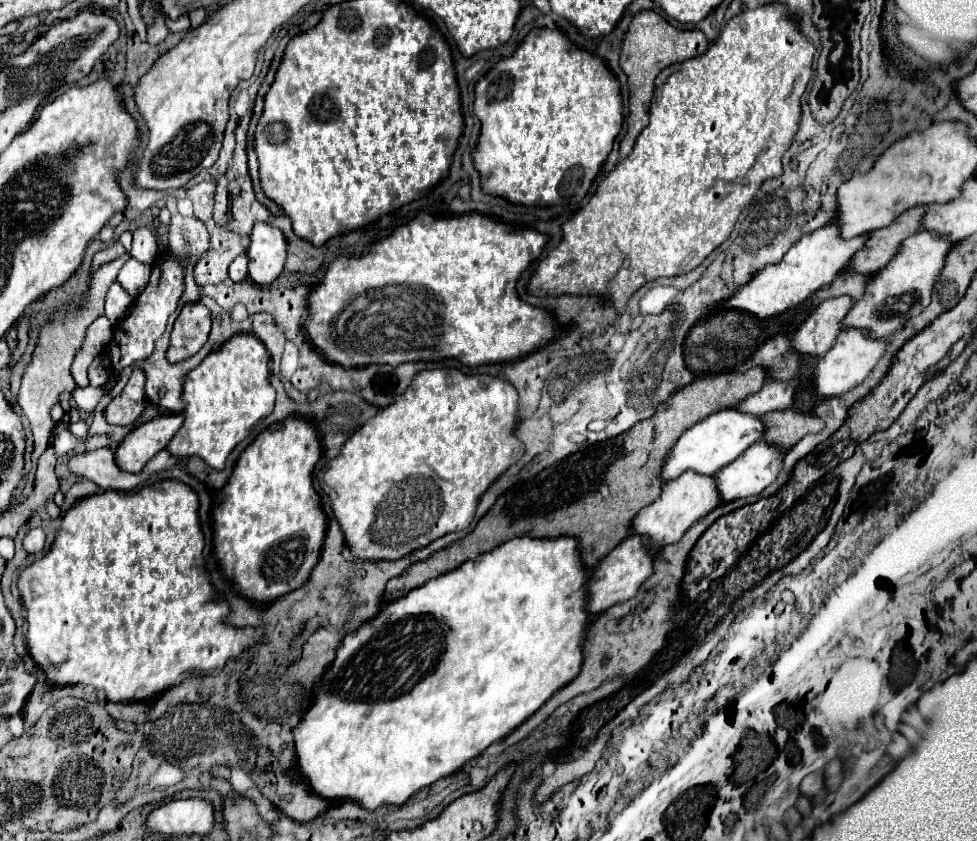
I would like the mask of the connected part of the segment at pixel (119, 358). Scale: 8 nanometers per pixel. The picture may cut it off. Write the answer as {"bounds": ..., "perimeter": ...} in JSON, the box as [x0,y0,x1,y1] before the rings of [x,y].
{"bounds":[104,255,184,373],"perimeter":[[[172,255],[156,261],[148,287],[132,303],[128,315],[118,323],[110,343],[104,349],[104,353],[110,357],[114,373],[120,373],[124,367],[128,367],[136,361],[148,359],[152,355],[154,343],[166,331],[168,317],[174,313],[182,291],[184,291],[184,265],[178,259],[174,259]]]}

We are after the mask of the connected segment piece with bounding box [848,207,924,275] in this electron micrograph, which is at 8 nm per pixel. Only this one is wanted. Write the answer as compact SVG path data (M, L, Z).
M912 207L896 217L888 227L876 229L868 235L864 249L860 249L848 263L850 273L862 273L870 275L880 271L890 259L896 249L900 249L900 241L904 237L910 237L920 229L920 213L924 213L924 207Z

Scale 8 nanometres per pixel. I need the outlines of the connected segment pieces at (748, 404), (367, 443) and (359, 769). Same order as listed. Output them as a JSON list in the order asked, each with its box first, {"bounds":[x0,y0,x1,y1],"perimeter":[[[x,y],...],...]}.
[{"bounds":[738,381,796,415],"perimeter":[[[766,381],[762,389],[750,397],[746,397],[738,407],[742,413],[764,415],[768,411],[782,411],[794,403],[796,387],[788,387],[784,381]]]},{"bounds":[324,369,524,561],"perimeter":[[[428,369],[422,371],[416,381],[412,381],[412,385],[400,395],[396,397],[396,401],[388,407],[384,407],[382,411],[378,411],[374,417],[370,417],[340,449],[340,453],[330,459],[326,471],[324,471],[324,491],[330,497],[330,507],[334,517],[340,523],[340,529],[344,533],[346,545],[350,549],[350,553],[358,559],[376,559],[376,561],[396,561],[400,557],[404,557],[406,553],[412,553],[424,545],[430,545],[432,541],[436,541],[438,537],[452,533],[452,531],[462,531],[464,527],[470,525],[476,505],[482,497],[482,493],[512,465],[516,463],[522,453],[524,453],[524,445],[520,445],[520,441],[514,435],[514,429],[518,425],[518,393],[512,387],[512,383],[508,383],[506,379],[500,377],[490,377],[490,375],[466,375],[458,369]]]},{"bounds":[294,537,588,811],"perimeter":[[[514,537],[514,539],[506,541],[506,543],[502,543],[500,547],[492,549],[490,553],[482,553],[480,557],[476,557],[476,559],[472,559],[472,561],[466,561],[464,565],[460,565],[458,569],[454,569],[452,573],[444,573],[444,575],[440,575],[440,577],[428,581],[426,585],[422,585],[422,587],[418,587],[418,589],[412,589],[408,595],[396,599],[394,603],[386,605],[374,619],[366,621],[356,633],[348,633],[348,635],[342,639],[342,643],[340,643],[340,647],[338,647],[338,651],[336,651],[334,661],[332,661],[330,667],[324,671],[324,675],[320,677],[320,681],[316,681],[316,685],[314,685],[314,689],[312,689],[314,703],[312,703],[310,709],[304,713],[304,717],[300,719],[300,723],[294,727],[294,747],[296,747],[294,775],[296,775],[296,779],[306,781],[306,783],[308,783],[308,789],[310,789],[312,793],[316,793],[316,795],[320,795],[320,797],[324,797],[324,799],[328,799],[328,801],[354,801],[354,803],[358,803],[358,805],[364,805],[364,809],[372,811],[372,809],[376,809],[376,807],[380,807],[380,805],[388,805],[388,803],[392,803],[392,805],[402,805],[402,803],[404,803],[410,795],[414,795],[416,791],[420,791],[420,789],[424,789],[424,787],[430,787],[430,785],[436,783],[440,777],[448,777],[448,775],[456,773],[458,769],[462,769],[464,763],[468,763],[470,759],[478,757],[478,755],[480,755],[484,749],[488,749],[492,743],[496,743],[496,741],[504,739],[506,735],[510,735],[510,733],[512,733],[518,725],[522,725],[536,709],[540,709],[560,687],[564,687],[566,683],[570,683],[572,677],[576,677],[576,673],[580,671],[580,665],[582,665],[582,643],[584,643],[586,625],[588,625],[588,611],[582,609],[582,607],[584,607],[582,603],[584,603],[586,597],[588,597],[588,591],[584,589],[584,585],[588,585],[588,573],[586,573],[586,569],[580,565],[580,551],[578,551],[576,541],[572,541],[572,539],[562,539],[562,537],[556,537],[556,539]]]}]

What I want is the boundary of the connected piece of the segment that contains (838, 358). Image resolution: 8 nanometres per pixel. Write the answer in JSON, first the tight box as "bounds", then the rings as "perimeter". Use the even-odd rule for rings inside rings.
{"bounds":[812,329,886,397],"perimeter":[[[844,329],[838,337],[834,347],[818,359],[814,373],[812,373],[812,383],[814,383],[814,391],[820,397],[838,397],[840,393],[852,389],[854,385],[858,385],[860,381],[864,381],[864,377],[868,377],[868,373],[876,367],[876,363],[880,361],[880,357],[886,351],[886,341],[872,341],[870,337],[864,337],[862,333],[856,333],[856,329]]]}

